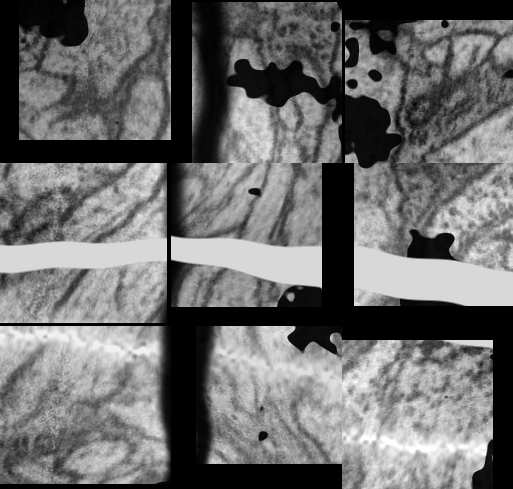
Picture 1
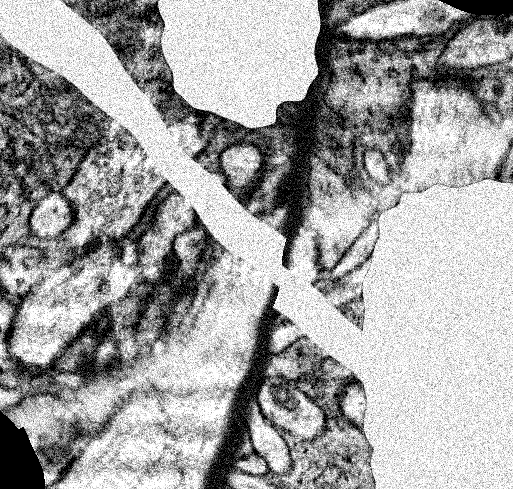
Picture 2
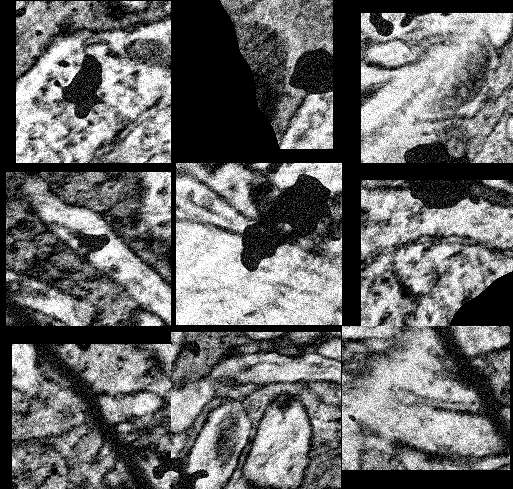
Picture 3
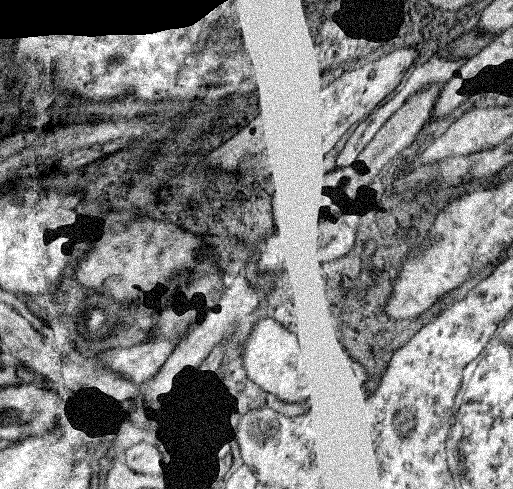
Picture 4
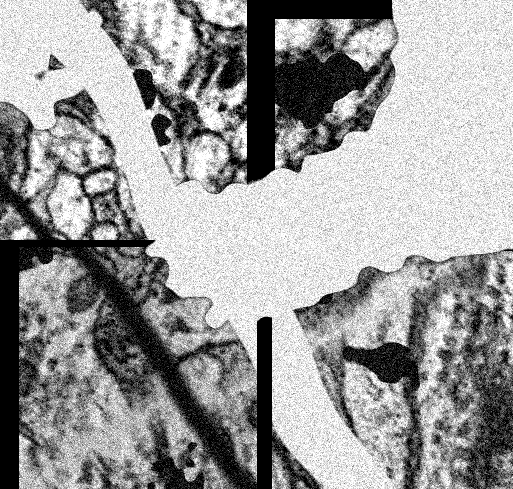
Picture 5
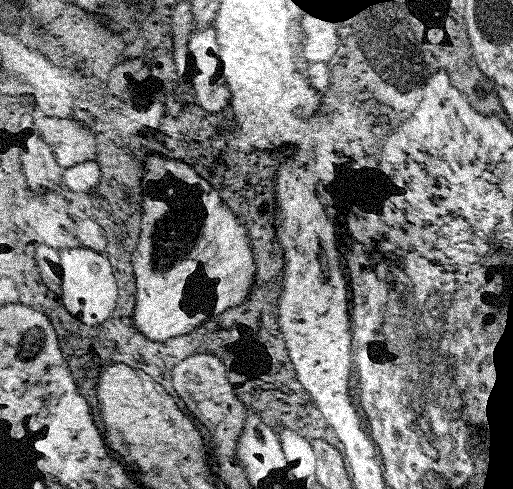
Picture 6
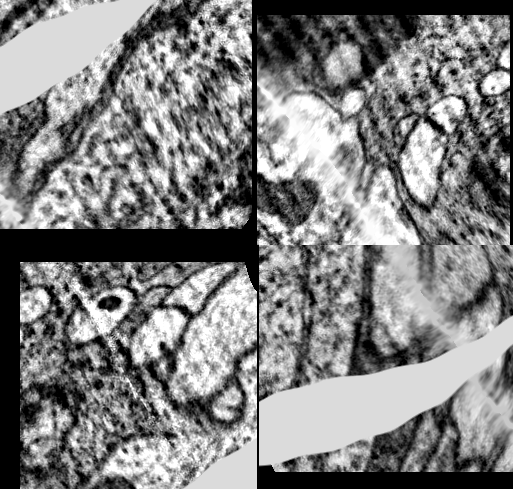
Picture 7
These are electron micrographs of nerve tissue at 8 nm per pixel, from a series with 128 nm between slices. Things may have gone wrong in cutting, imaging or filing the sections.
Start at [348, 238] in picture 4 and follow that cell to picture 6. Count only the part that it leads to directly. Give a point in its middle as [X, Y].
[297, 450]

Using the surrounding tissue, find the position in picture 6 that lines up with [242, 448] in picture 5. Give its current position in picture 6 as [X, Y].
[252, 405]

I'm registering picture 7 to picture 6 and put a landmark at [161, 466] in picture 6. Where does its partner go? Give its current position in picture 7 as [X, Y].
[387, 328]

